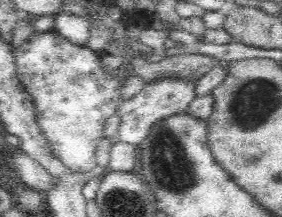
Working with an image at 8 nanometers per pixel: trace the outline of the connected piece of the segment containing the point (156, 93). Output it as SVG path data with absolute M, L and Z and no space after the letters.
M172 76L165 78L158 79L154 83L148 83L132 98L120 100L116 110L116 114L120 117L117 133L119 139L124 143L139 146L156 121L180 112L186 112L187 107L197 97L196 80L173 79Z

